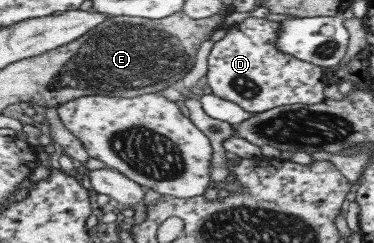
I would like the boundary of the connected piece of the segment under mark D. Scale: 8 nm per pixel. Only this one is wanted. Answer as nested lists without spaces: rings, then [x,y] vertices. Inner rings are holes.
[[[246,17],[242,22],[229,26],[228,30],[224,33],[224,36],[220,40],[213,43],[207,56],[208,67],[205,76],[206,84],[208,87],[210,87],[211,94],[226,101],[236,103],[238,107],[244,109],[244,111],[250,113],[251,115],[261,113],[262,111],[267,111],[268,109],[273,109],[274,107],[279,107],[280,105],[293,103],[316,104],[322,102],[325,99],[322,92],[325,91],[324,86],[326,84],[326,74],[324,73],[324,69],[310,62],[293,58],[286,53],[280,52],[280,50],[276,50],[276,35],[278,35],[278,31],[280,31],[280,22],[268,21],[267,18],[258,17]]]

